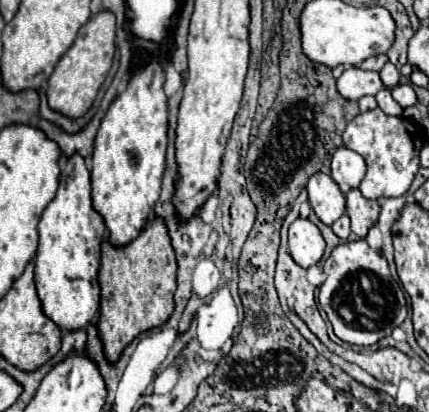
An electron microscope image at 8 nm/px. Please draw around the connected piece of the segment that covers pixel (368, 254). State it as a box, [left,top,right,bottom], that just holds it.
[320,239,406,347]

